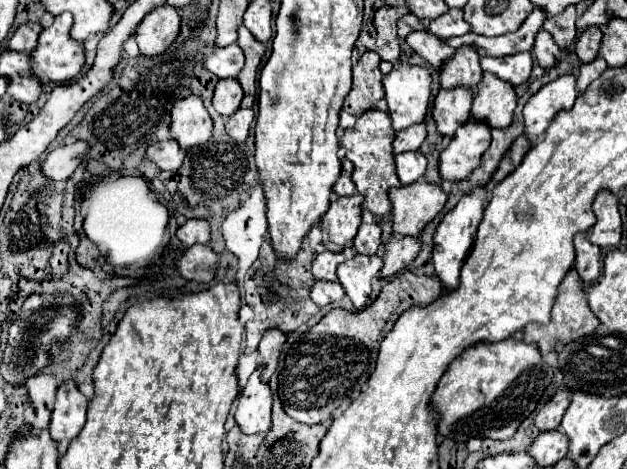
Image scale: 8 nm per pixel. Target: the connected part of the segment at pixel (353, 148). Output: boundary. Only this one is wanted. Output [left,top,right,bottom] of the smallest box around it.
[341,108,399,216]

